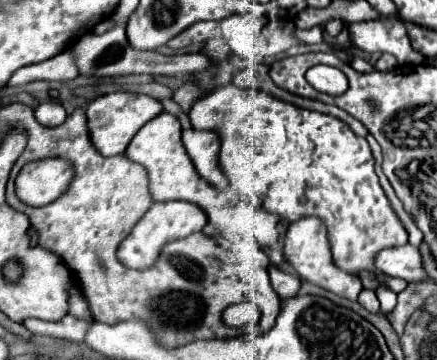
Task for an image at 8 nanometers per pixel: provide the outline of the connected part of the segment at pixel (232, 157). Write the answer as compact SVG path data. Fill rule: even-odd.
M233 84L221 86L197 100L189 110L189 120L195 130L219 132L219 164L223 162L223 174L229 176L233 186L239 184L239 176L255 176L255 194L269 212L275 212L289 222L295 222L303 216L319 216L327 226L335 264L345 272L357 274L359 270L375 270L375 252L389 246L407 244L407 232L395 216L375 176L373 156L367 140L355 136L341 120L297 108L289 102L267 96L267 92L243 90Z

